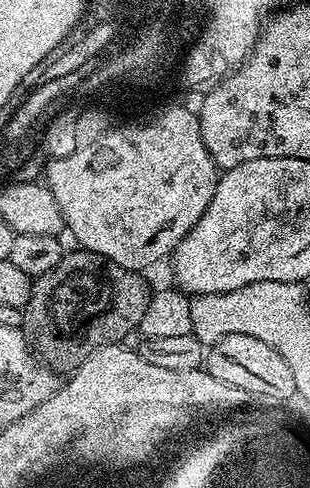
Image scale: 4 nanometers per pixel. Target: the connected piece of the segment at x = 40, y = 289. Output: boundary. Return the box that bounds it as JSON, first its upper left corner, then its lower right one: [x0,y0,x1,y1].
[22,251,154,374]

